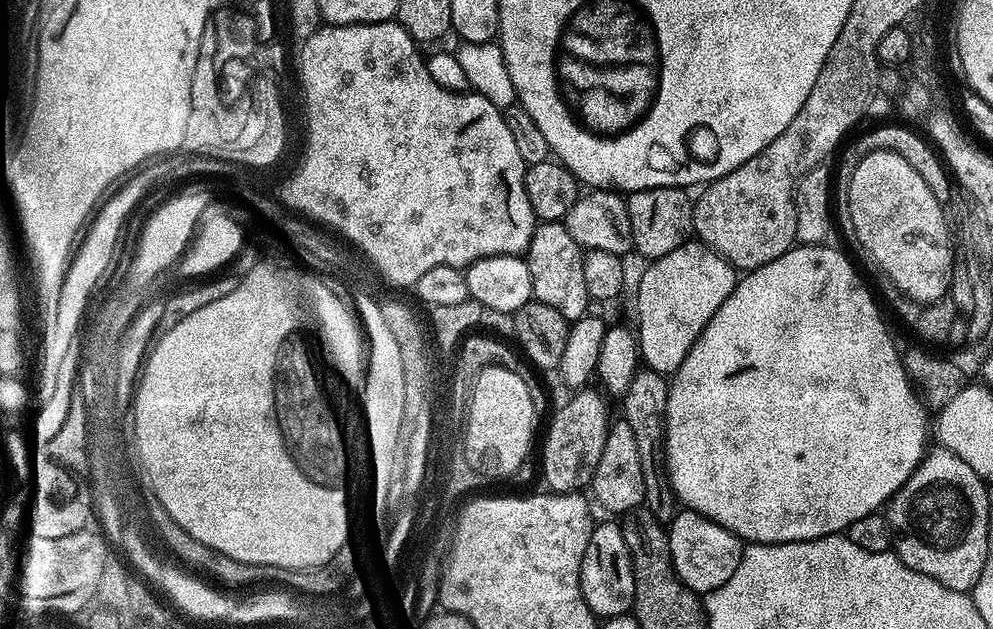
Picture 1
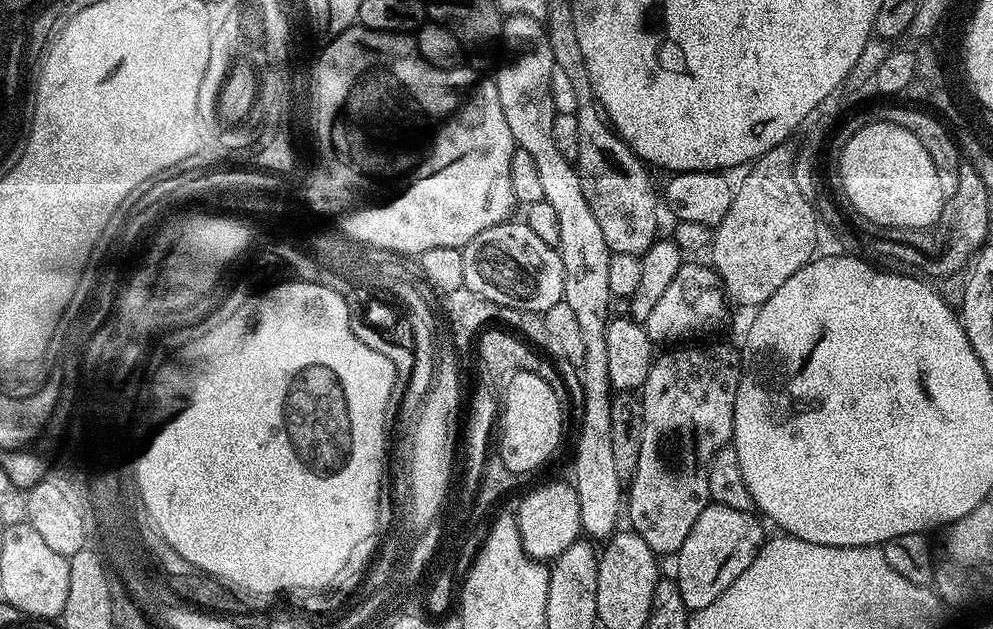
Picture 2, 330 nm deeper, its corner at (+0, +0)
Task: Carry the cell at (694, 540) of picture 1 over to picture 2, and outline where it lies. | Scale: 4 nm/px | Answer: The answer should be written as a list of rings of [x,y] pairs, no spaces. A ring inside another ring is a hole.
[[[715,502],[698,514],[698,522],[694,522],[690,534],[686,534],[686,542],[682,542],[680,551],[674,556],[674,579],[688,609],[710,606],[710,602],[714,602],[714,598],[718,598],[718,594],[754,562],[766,539],[763,526],[754,517],[752,512],[730,510],[730,506]]]

